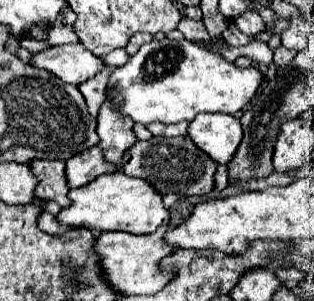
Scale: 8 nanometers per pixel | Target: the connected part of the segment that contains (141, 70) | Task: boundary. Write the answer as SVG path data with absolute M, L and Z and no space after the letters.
M151 41L145 43L123 67L117 67L109 79L109 97L115 101L115 107L129 115L135 123L179 123L179 121L191 121L197 113L237 113L241 111L257 93L259 85L263 81L263 73L255 67L241 69L235 63L225 61L221 55L199 47L193 41Z

